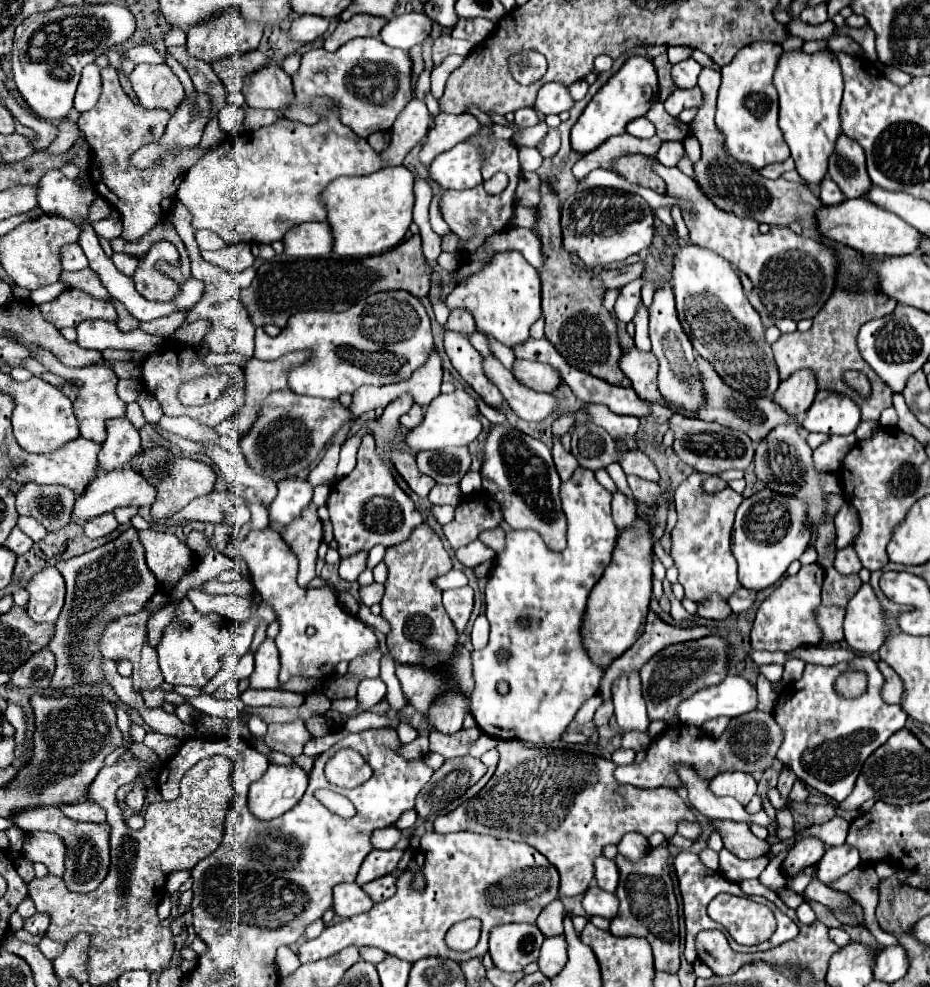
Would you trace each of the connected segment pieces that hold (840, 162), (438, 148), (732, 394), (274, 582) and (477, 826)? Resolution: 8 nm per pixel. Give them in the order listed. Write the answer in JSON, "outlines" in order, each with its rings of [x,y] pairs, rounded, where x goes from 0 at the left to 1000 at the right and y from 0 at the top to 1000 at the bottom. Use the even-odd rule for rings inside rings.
{"outlines":[[[[903,137],[899,143],[899,155],[892,161],[890,177],[910,200],[929,200],[933,191],[938,191],[938,183],[931,175],[929,153],[910,137]]],[[[473,114],[467,121],[467,125],[469,129],[460,133],[460,145],[456,145],[452,153],[452,163],[456,167],[462,167],[473,155],[486,151],[495,143],[501,143],[518,133],[518,125],[505,114],[499,117]]],[[[751,362],[751,372],[757,380],[757,396],[761,400],[761,408],[746,420],[748,425],[755,425],[755,427],[770,427],[778,433],[785,433],[785,435],[794,435],[798,439],[802,439],[811,449],[817,449],[819,445],[824,445],[824,441],[834,435],[837,431],[847,431],[847,429],[854,429],[860,437],[862,437],[862,431],[852,425],[849,420],[845,420],[843,416],[839,416],[839,412],[834,412],[834,408],[826,402],[819,402],[819,404],[804,404],[800,398],[794,398],[794,396],[787,396],[772,380],[770,376],[766,374],[766,370],[761,366],[757,366],[755,362]]],[[[284,536],[284,538],[271,538],[260,550],[258,550],[258,560],[262,564],[262,568],[267,570],[269,576],[269,587],[275,595],[275,599],[282,603],[282,609],[292,613],[295,621],[297,621],[297,629],[301,631],[301,641],[297,643],[297,656],[301,660],[301,698],[314,688],[314,686],[325,686],[333,692],[342,692],[346,694],[351,688],[355,688],[359,684],[359,678],[366,670],[370,668],[381,668],[383,664],[389,664],[398,658],[402,658],[406,653],[404,643],[398,635],[394,635],[385,625],[381,625],[378,621],[370,619],[363,611],[363,607],[359,605],[359,601],[353,595],[340,595],[340,597],[325,597],[319,591],[318,580],[320,580],[320,567],[314,564],[314,558],[310,558],[310,552],[305,550],[305,546],[301,542],[292,542],[292,538]],[[329,635],[338,635],[340,643],[331,645],[329,643]]],[[[535,751],[533,759],[538,763],[538,771],[523,797],[508,810],[499,812],[490,822],[471,828],[467,832],[467,840],[471,844],[508,842],[548,852],[561,852],[576,858],[600,880],[602,905],[609,909],[626,907],[632,901],[639,889],[637,870],[647,866],[649,856],[667,854],[667,850],[675,842],[686,842],[692,848],[710,842],[716,846],[716,850],[720,850],[727,844],[729,832],[748,830],[744,820],[720,797],[686,799],[680,795],[662,793],[660,789],[662,775],[656,769],[613,759],[568,759],[557,751]]]]}

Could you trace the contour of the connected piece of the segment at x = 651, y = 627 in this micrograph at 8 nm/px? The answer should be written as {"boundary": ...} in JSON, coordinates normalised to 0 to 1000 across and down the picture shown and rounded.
{"boundary":[[[699,619],[690,645],[677,658],[673,658],[665,668],[660,668],[654,676],[654,680],[649,682],[649,688],[645,694],[645,706],[649,710],[658,708],[658,692],[667,684],[673,684],[677,680],[688,680],[701,668],[701,664],[705,664],[705,660],[712,660],[714,656],[718,656],[723,651],[759,645],[763,641],[766,641],[766,637],[761,637],[761,635],[744,635],[744,637],[738,635],[735,637],[735,635],[718,633]]]}

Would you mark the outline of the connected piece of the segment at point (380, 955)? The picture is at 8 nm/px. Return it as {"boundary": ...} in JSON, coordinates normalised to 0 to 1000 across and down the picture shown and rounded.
{"boundary":[[[389,959],[387,961],[387,968],[389,968],[389,972],[391,974],[396,974],[396,976],[409,976],[409,972],[413,972],[415,970],[415,966],[413,964],[409,964],[409,961],[402,961],[402,959]]]}

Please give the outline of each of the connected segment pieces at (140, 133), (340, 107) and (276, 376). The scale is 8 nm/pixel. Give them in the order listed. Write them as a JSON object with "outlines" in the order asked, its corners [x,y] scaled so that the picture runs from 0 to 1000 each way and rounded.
{"outlines":[[[[112,68],[110,76],[110,96],[105,104],[86,117],[84,129],[92,137],[95,145],[99,145],[101,163],[97,165],[97,181],[99,189],[120,206],[131,218],[131,242],[148,244],[155,240],[183,212],[189,202],[189,191],[200,177],[200,173],[217,159],[217,151],[196,151],[189,159],[176,157],[163,173],[148,173],[138,165],[142,153],[151,151],[155,145],[170,141],[176,135],[176,129],[183,121],[181,112],[159,112],[151,106],[144,106],[138,96],[131,92],[129,82],[125,78],[123,68]]],[[[406,37],[378,40],[361,54],[335,50],[325,56],[323,72],[314,78],[318,108],[310,112],[310,121],[327,127],[340,127],[346,119],[335,110],[335,100],[351,98],[355,112],[376,129],[383,137],[396,139],[402,133],[415,133],[424,127],[432,110],[443,102],[443,60],[434,50],[422,50]]],[[[320,356],[318,360],[310,360],[305,364],[299,364],[297,368],[271,364],[265,370],[262,408],[252,420],[258,441],[262,441],[262,437],[267,437],[267,433],[275,425],[275,418],[277,418],[277,412],[280,412],[282,404],[295,394],[310,392],[310,386],[308,386],[310,372],[316,372],[318,368],[325,368],[329,362],[331,360],[327,360],[327,356]]]]}

